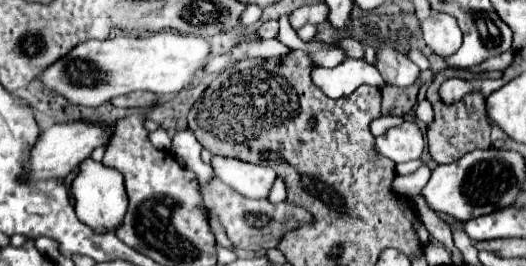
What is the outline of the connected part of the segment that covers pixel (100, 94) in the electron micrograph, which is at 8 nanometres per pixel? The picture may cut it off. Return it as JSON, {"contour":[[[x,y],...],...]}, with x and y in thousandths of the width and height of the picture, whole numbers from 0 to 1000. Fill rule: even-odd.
{"contour":[[[304,117],[285,139],[228,132],[198,154],[167,147],[144,169],[125,214],[87,252],[68,297],[91,342],[125,365],[137,395],[186,402],[251,342],[289,342],[308,357],[342,350],[365,312],[373,267],[384,259],[395,199],[399,169],[392,147],[327,117]]]}

